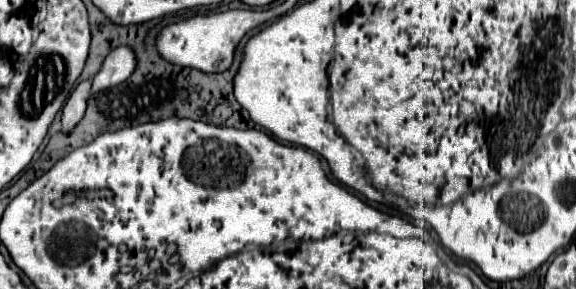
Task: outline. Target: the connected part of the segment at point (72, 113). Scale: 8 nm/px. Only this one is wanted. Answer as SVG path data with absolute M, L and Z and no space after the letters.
M80 82L62 110L62 120L60 120L62 132L74 130L74 126L82 120L88 96L90 96L90 82Z

